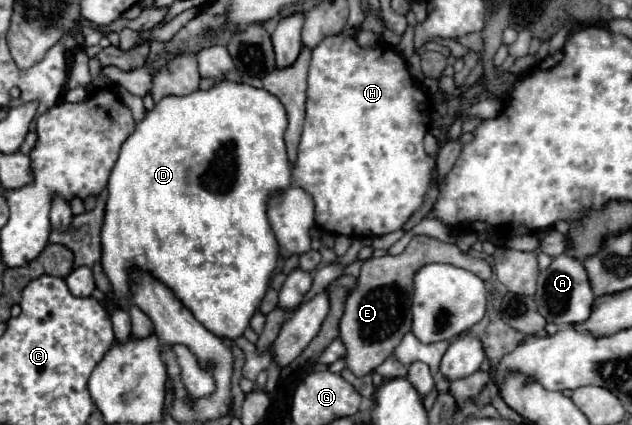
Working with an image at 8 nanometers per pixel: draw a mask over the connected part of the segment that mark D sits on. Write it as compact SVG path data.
M222 80L222 82L214 84L210 90L196 90L194 94L186 94L186 96L166 96L160 102L156 102L156 106L152 110L146 110L144 120L134 126L134 132L122 144L118 160L116 160L116 164L110 172L110 180L108 180L106 218L102 224L102 268L112 282L112 288L116 294L116 298L114 298L116 306L122 306L128 300L128 294L130 294L128 270L130 270L130 266L138 266L142 270L148 270L154 278L158 278L166 286L172 286L174 294L180 300L184 300L184 304L190 308L190 312L210 332L214 332L216 336L232 338L232 340L242 336L242 332L250 324L252 314L256 312L256 308L260 306L260 302L268 290L270 276L272 276L272 272L276 268L276 260L278 260L278 242L268 224L266 208L268 208L270 194L290 186L290 178L292 178L290 162L288 162L286 146L284 146L284 130L286 130L286 110L282 106L282 102L278 102L278 98L274 98L274 94L270 94L262 88L244 84L244 82L240 84L240 82Z

